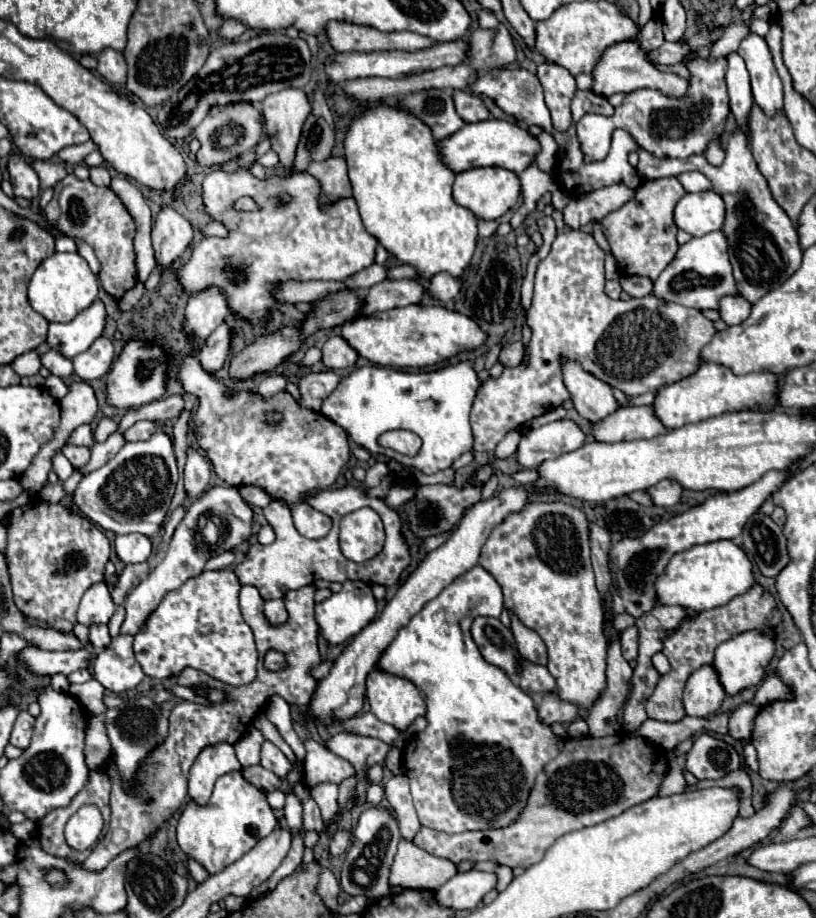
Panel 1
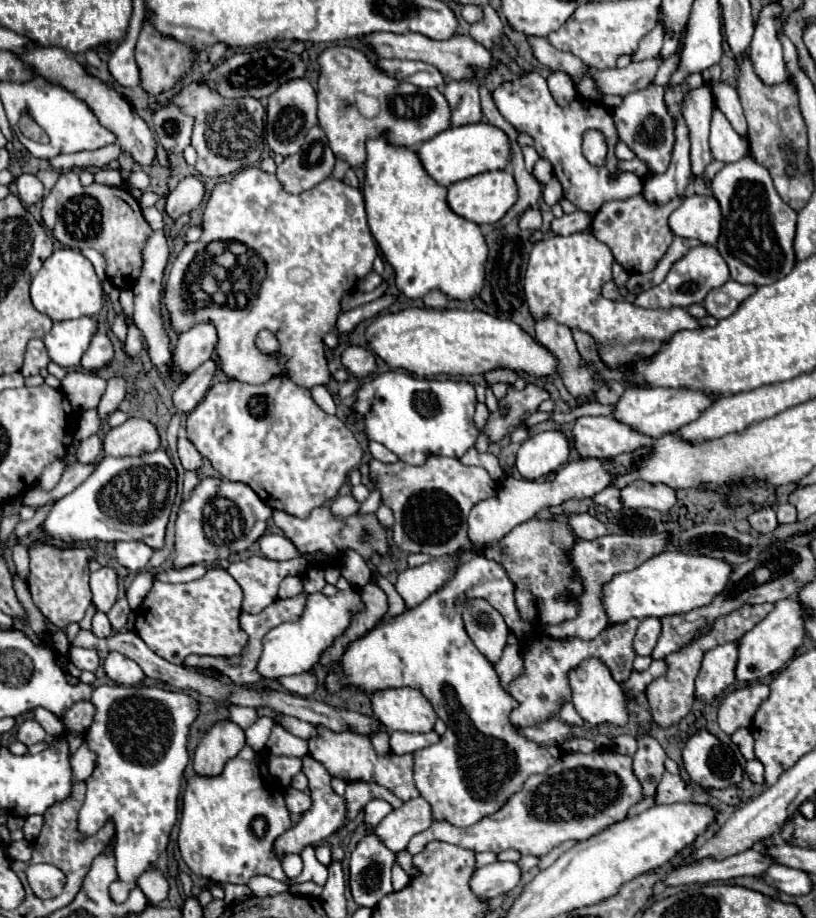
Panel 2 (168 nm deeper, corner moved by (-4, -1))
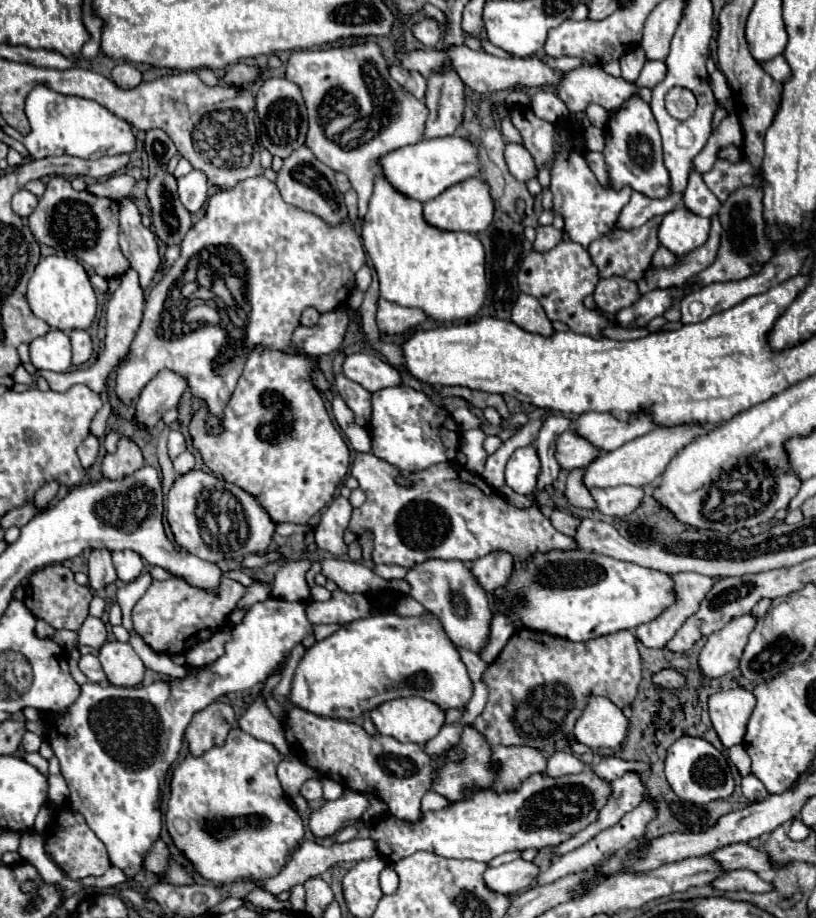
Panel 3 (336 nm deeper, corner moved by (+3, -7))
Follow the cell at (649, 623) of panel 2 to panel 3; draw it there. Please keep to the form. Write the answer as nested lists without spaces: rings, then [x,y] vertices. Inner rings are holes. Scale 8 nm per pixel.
[[[677,572],[671,574],[671,578],[675,584],[675,602],[667,606],[657,618],[647,624],[641,624],[635,630],[635,636],[647,648],[663,648],[677,634],[683,622],[699,610],[701,600],[715,584],[715,578],[697,572]]]

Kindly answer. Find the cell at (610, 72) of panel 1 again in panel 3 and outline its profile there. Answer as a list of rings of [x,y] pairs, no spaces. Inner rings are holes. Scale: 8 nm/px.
[[[691,172],[689,184],[683,192],[683,206],[689,208],[693,214],[697,216],[705,216],[711,218],[713,214],[717,214],[717,210],[721,208],[721,202],[715,198],[715,194],[711,194],[711,190],[705,186],[703,178],[699,172]]]

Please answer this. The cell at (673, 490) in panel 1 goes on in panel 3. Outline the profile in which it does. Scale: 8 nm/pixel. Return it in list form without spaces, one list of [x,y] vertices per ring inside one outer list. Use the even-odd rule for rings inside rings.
[[[615,486],[615,488],[591,488],[589,490],[597,510],[607,516],[627,516],[643,498],[643,490],[635,486]]]

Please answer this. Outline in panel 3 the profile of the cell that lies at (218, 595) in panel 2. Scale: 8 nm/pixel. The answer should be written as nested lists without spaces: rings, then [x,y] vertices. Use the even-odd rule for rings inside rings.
[[[179,578],[169,580],[153,580],[147,592],[133,608],[133,626],[135,632],[159,654],[185,654],[187,648],[195,646],[195,642],[207,640],[213,632],[221,630],[235,610],[235,604],[243,598],[245,586],[225,578],[219,594],[203,594],[203,590],[195,590],[187,586],[187,582]]]

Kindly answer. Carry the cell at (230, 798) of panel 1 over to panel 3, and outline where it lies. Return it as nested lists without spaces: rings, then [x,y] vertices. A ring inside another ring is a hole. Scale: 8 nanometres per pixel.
[[[233,728],[223,746],[213,746],[197,758],[187,754],[173,770],[165,824],[175,846],[195,864],[203,878],[211,882],[269,878],[271,874],[279,874],[279,870],[287,864],[289,854],[293,854],[297,844],[303,840],[305,824],[291,806],[291,800],[285,796],[275,774],[281,758],[285,756],[281,756],[271,744],[255,740],[241,728]]]

